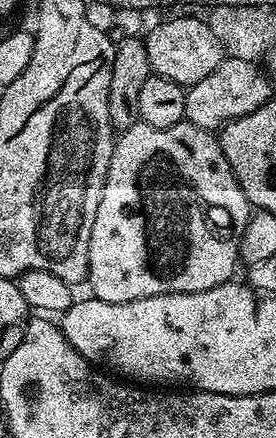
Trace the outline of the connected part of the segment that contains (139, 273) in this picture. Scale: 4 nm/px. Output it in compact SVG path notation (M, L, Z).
M139 122L131 126L128 130L124 130L114 141L114 149L112 150L112 162L108 166L108 178L104 186L104 194L100 196L100 207L96 210L96 222L92 222L92 238L88 241L88 285L92 291L93 299L103 300L104 302L136 302L136 298L152 298L160 294L176 294L177 292L199 292L200 290L212 290L218 284L227 283L231 279L230 276L234 272L234 267L239 267L240 261L238 251L240 250L240 242L244 230L248 226L252 215L252 205L250 199L244 194L244 190L240 186L240 182L236 182L236 174L232 174L232 166L228 166L228 158L224 158L224 150L220 143L219 137L213 131L201 128L189 122L181 122L176 125L168 126L167 129L157 129L147 123Z

